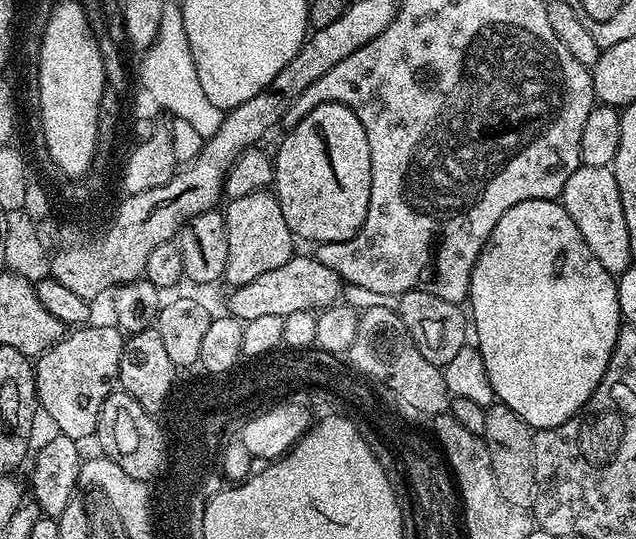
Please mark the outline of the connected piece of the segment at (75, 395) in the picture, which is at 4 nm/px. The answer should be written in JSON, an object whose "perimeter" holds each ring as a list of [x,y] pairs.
{"perimeter":[[[115,324],[95,325],[65,332],[55,345],[40,354],[35,362],[36,400],[39,408],[57,425],[66,437],[91,438],[96,432],[98,411],[102,403],[117,388],[120,376],[118,363],[126,337]]]}

